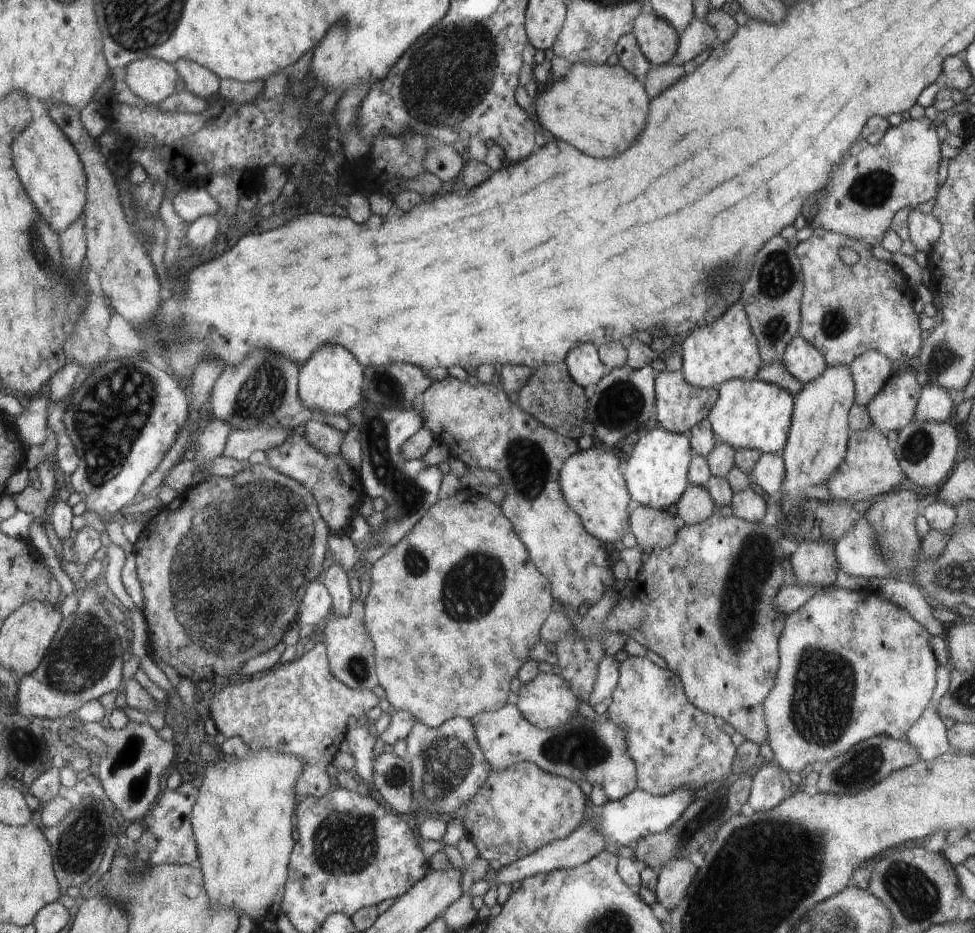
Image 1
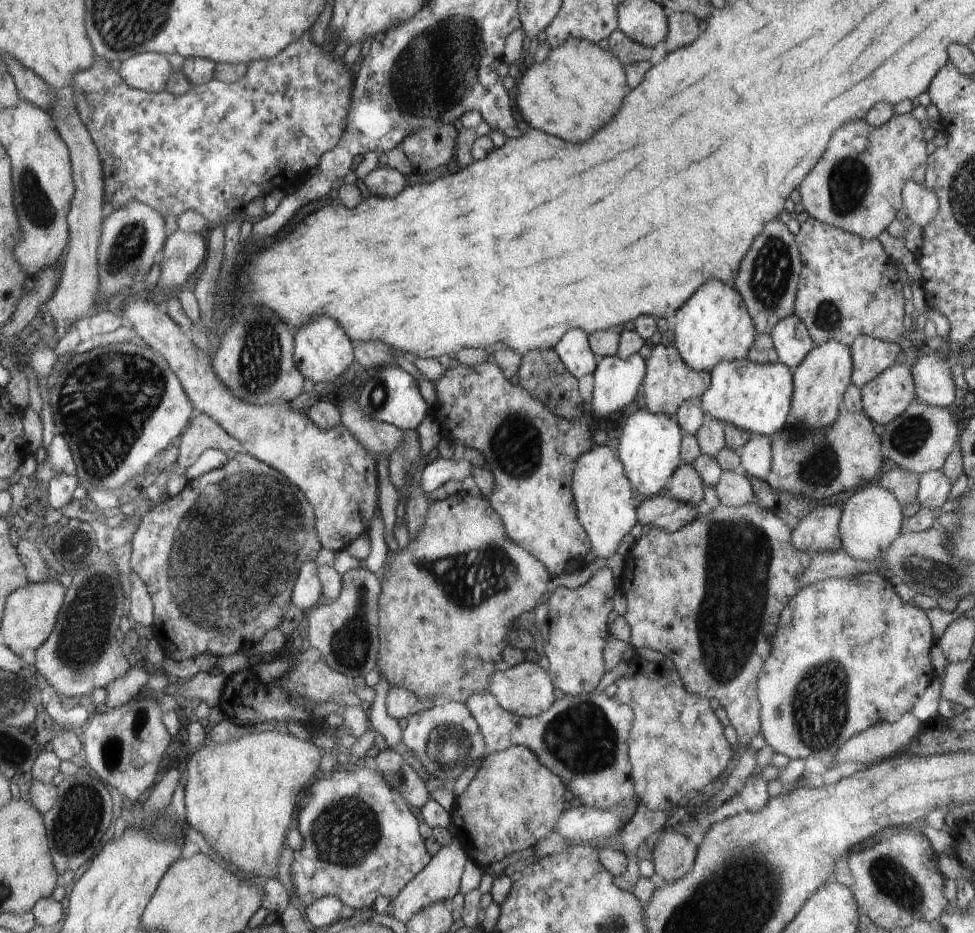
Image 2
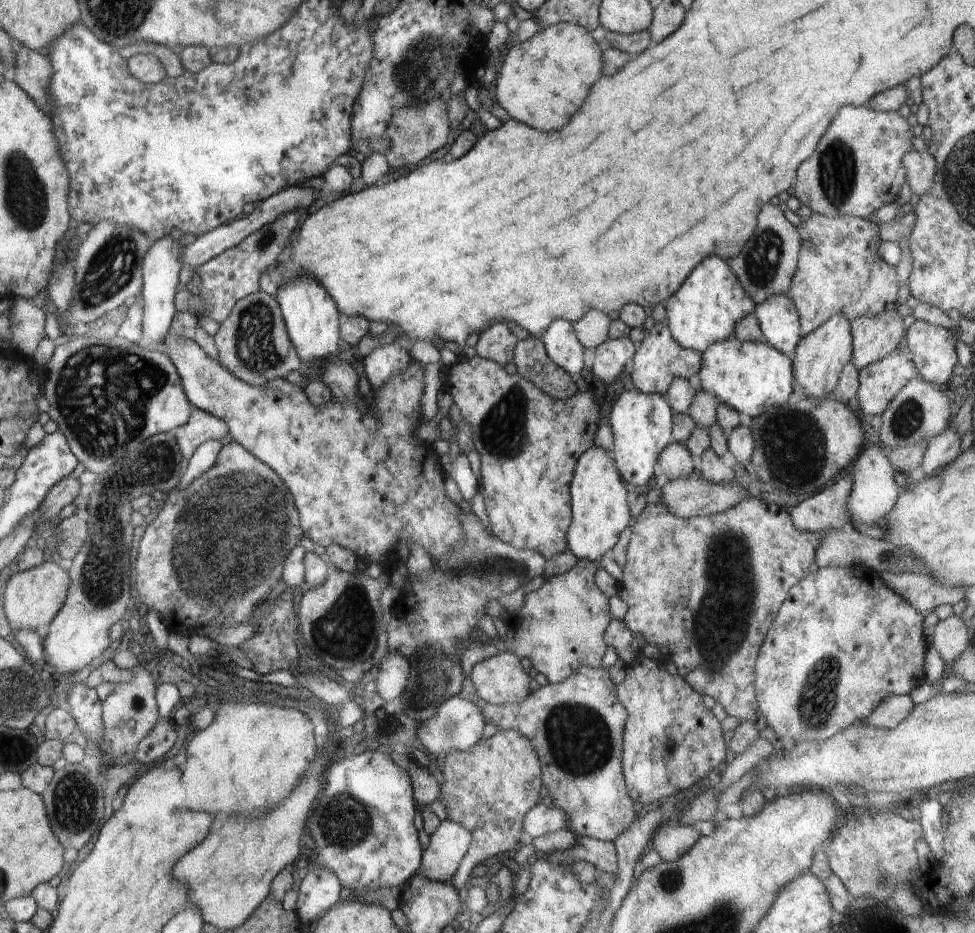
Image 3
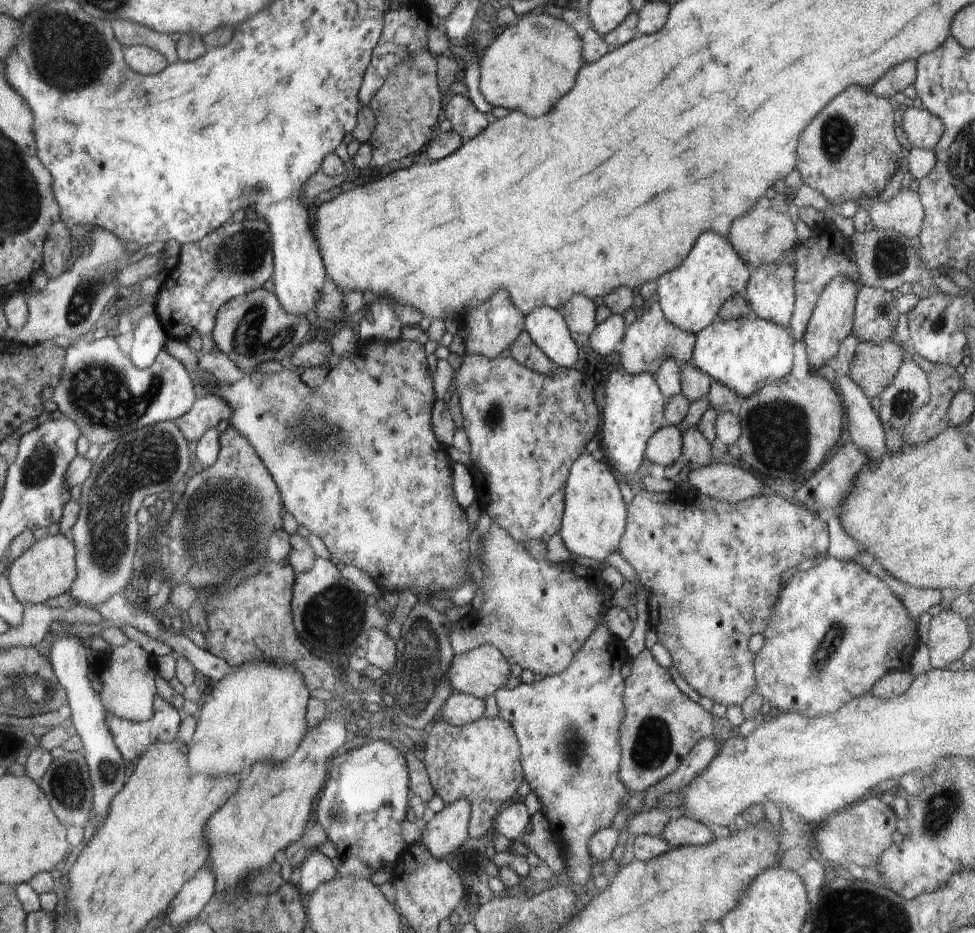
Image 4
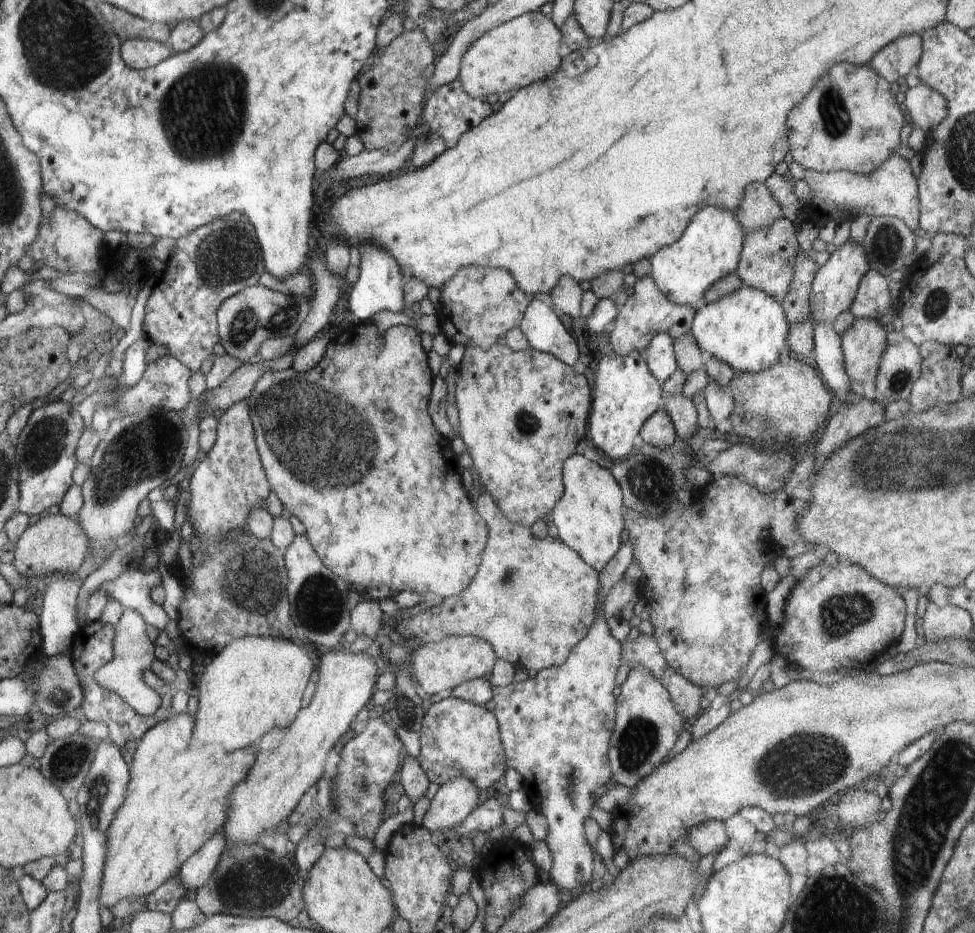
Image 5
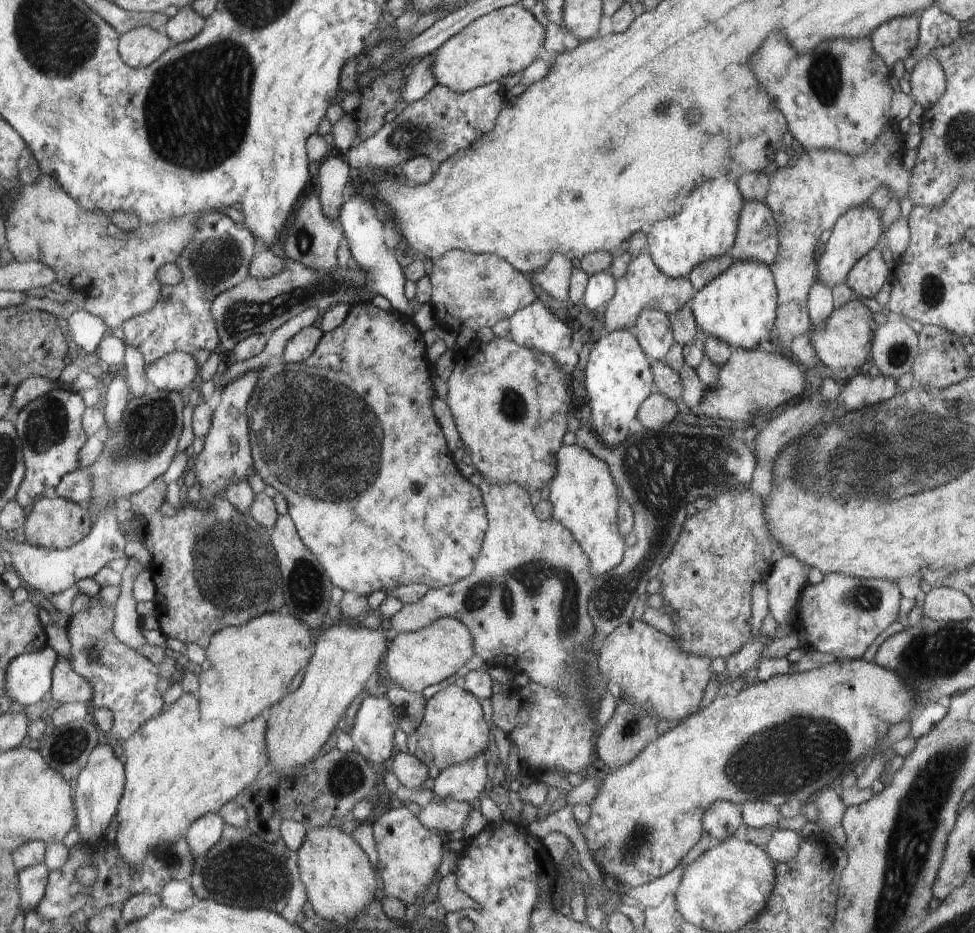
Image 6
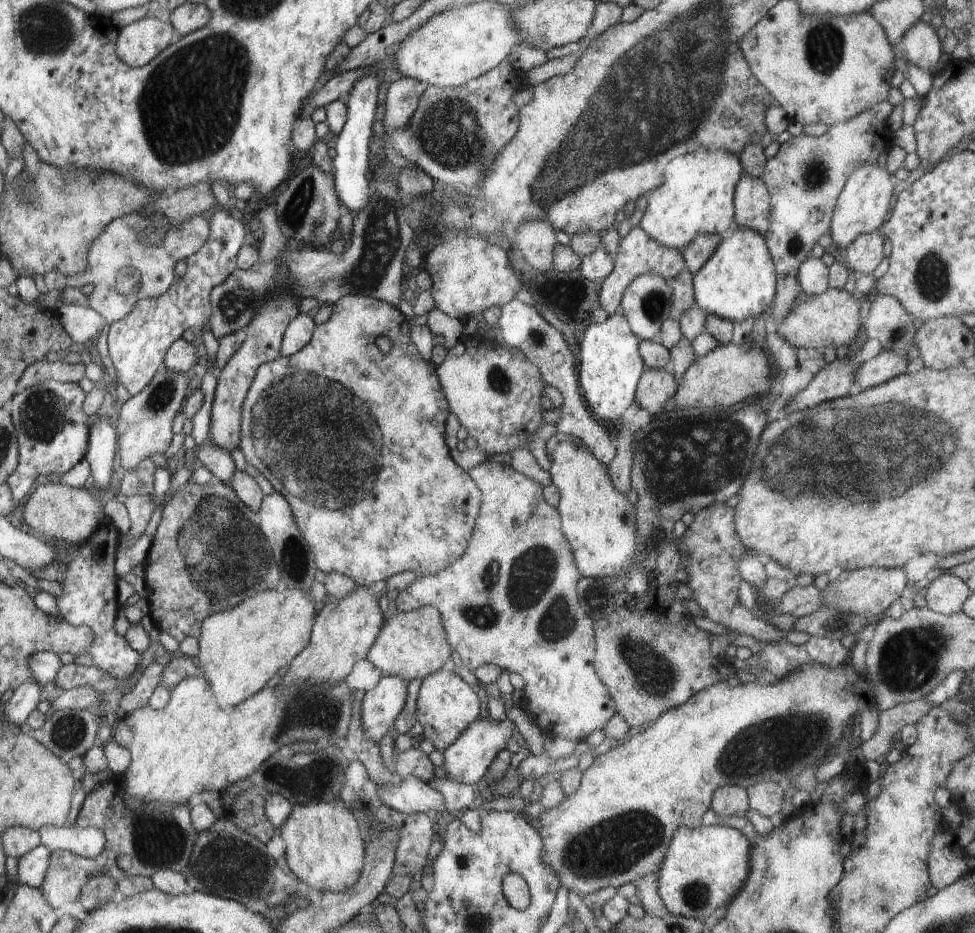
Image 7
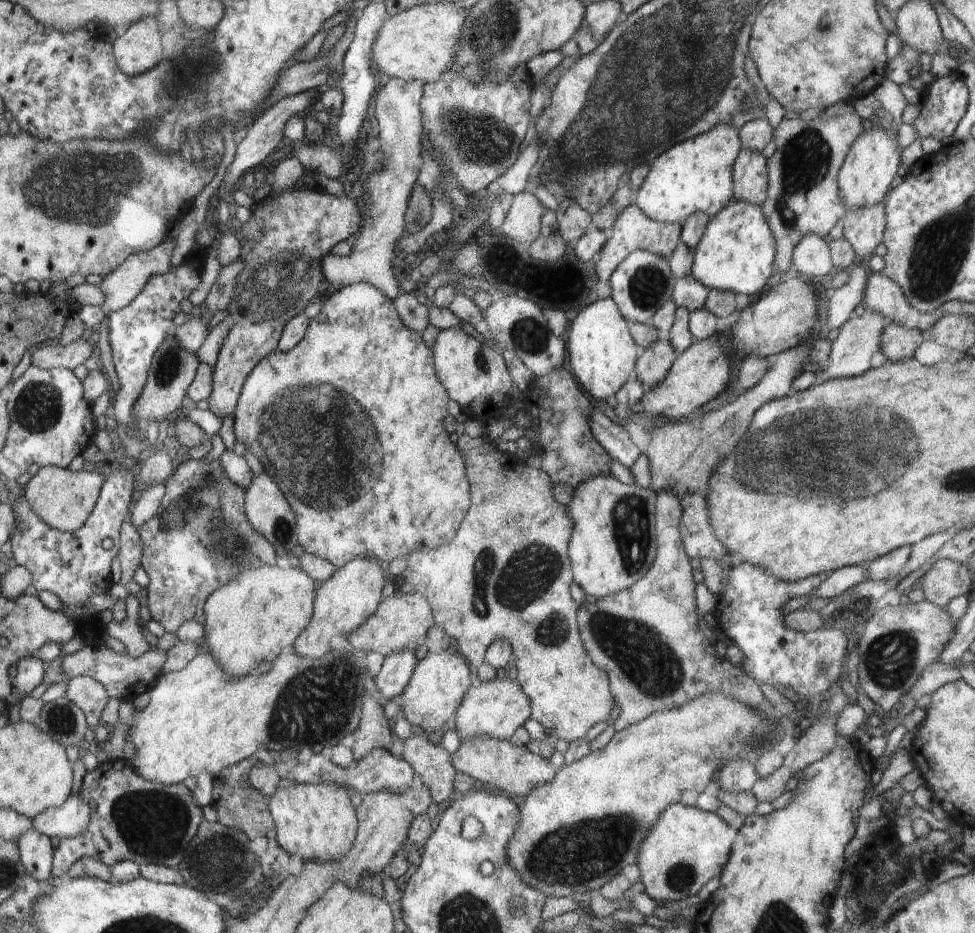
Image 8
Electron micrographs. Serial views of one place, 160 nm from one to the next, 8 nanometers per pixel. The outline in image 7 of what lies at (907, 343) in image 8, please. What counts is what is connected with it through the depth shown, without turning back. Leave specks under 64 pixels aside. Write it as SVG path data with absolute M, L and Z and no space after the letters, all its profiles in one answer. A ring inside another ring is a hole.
M881 350L877 356L860 366L855 379L862 391L871 389L904 375L908 372L908 364L906 357Z

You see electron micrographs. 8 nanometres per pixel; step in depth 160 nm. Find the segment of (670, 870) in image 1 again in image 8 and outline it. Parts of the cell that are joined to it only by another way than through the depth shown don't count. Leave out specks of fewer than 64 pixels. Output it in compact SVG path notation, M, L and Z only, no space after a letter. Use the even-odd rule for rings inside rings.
M727 759L716 776L716 780L724 792L745 793L753 789L757 774L750 760Z

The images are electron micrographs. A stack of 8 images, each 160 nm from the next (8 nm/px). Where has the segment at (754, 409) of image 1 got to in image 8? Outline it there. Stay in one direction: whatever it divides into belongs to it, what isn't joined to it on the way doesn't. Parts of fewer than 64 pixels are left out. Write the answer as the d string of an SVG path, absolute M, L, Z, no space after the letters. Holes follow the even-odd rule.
M732 200L708 223L701 241L693 252L691 276L700 284L717 291L730 291L734 294L758 297L760 290L766 288L766 280L774 274L774 236L763 209L753 202Z

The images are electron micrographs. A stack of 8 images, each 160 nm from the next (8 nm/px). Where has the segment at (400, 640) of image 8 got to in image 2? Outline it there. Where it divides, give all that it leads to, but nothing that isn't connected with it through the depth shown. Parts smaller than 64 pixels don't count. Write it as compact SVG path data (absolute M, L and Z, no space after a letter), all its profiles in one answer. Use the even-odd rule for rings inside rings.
M524 660L515 667L504 666L503 670L495 672L493 678L490 679L488 692L494 696L503 709L507 710L508 714L537 717L557 702L558 699L554 695L555 689L556 686L548 672L544 671L538 664Z

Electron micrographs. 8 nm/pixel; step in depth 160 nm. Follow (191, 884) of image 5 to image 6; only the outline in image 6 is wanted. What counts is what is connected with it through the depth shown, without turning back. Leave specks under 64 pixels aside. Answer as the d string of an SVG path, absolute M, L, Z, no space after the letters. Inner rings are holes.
M210 813L198 819L185 836L193 858L207 855L209 850L222 838L224 827L223 820L216 813Z

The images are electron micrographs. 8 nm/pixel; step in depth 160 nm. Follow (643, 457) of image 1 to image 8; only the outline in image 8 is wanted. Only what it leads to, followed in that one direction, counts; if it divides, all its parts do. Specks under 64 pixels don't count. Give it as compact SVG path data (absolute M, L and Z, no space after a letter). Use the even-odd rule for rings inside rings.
M611 298L598 300L584 307L573 320L572 327L568 328L565 340L570 366L579 384L594 398L606 400L610 396L616 396L634 370L639 356L636 354L637 341L630 333L629 324L626 324L621 309Z

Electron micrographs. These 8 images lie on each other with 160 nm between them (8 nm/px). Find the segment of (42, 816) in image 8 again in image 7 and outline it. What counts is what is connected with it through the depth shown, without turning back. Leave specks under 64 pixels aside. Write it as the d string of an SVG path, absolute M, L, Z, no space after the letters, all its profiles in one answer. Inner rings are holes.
M74 824L71 828L54 825L43 826L38 830L41 844L51 853L70 851L78 857L96 859L105 847L104 833L96 827L80 827Z

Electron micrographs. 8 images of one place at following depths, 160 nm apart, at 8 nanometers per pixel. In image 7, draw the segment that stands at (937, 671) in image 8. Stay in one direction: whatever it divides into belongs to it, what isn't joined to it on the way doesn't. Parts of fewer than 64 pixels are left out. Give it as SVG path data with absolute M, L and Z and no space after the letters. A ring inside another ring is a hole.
M924 699L902 703L894 708L879 711L878 728L875 735L860 744L865 760L878 760L895 747L900 731L906 724L916 724L917 720L929 711L930 706Z

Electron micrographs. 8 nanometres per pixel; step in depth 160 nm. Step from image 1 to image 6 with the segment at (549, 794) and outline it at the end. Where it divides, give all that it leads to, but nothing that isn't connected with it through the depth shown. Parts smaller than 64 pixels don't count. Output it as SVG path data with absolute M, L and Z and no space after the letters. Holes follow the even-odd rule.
M459 683L449 685L427 700L420 726L407 736L408 753L418 757L428 768L436 767L438 770L455 764L475 762L475 758L482 755L484 750L488 748L488 742L490 742L490 732L488 732L488 724L482 714L482 706L474 698L474 695L463 689Z

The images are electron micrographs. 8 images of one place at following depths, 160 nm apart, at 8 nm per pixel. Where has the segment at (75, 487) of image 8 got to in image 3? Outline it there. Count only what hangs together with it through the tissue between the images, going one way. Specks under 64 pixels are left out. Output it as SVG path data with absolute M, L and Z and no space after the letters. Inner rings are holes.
M43 562L39 567L25 571L16 570L5 584L4 610L6 618L14 631L26 629L36 631L44 638L58 611L61 610L68 598L71 578L68 571L53 562Z

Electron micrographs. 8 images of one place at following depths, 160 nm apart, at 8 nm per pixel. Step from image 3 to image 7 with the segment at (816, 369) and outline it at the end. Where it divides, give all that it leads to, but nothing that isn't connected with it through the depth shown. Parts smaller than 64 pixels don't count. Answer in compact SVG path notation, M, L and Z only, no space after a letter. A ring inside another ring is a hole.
M878 164L859 166L849 177L838 195L835 209L831 218L829 233L833 244L838 249L844 250L855 241L861 234L880 231L881 225L888 218L891 212L893 193L897 193L894 188L895 181L892 175Z

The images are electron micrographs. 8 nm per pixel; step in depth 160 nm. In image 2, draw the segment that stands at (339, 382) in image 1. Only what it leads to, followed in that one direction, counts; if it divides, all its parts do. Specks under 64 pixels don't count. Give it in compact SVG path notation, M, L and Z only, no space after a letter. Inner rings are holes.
M318 318L298 331L293 332L296 363L306 380L312 382L338 382L340 376L348 372L348 368L354 364L354 350L350 344L349 336L332 318Z

